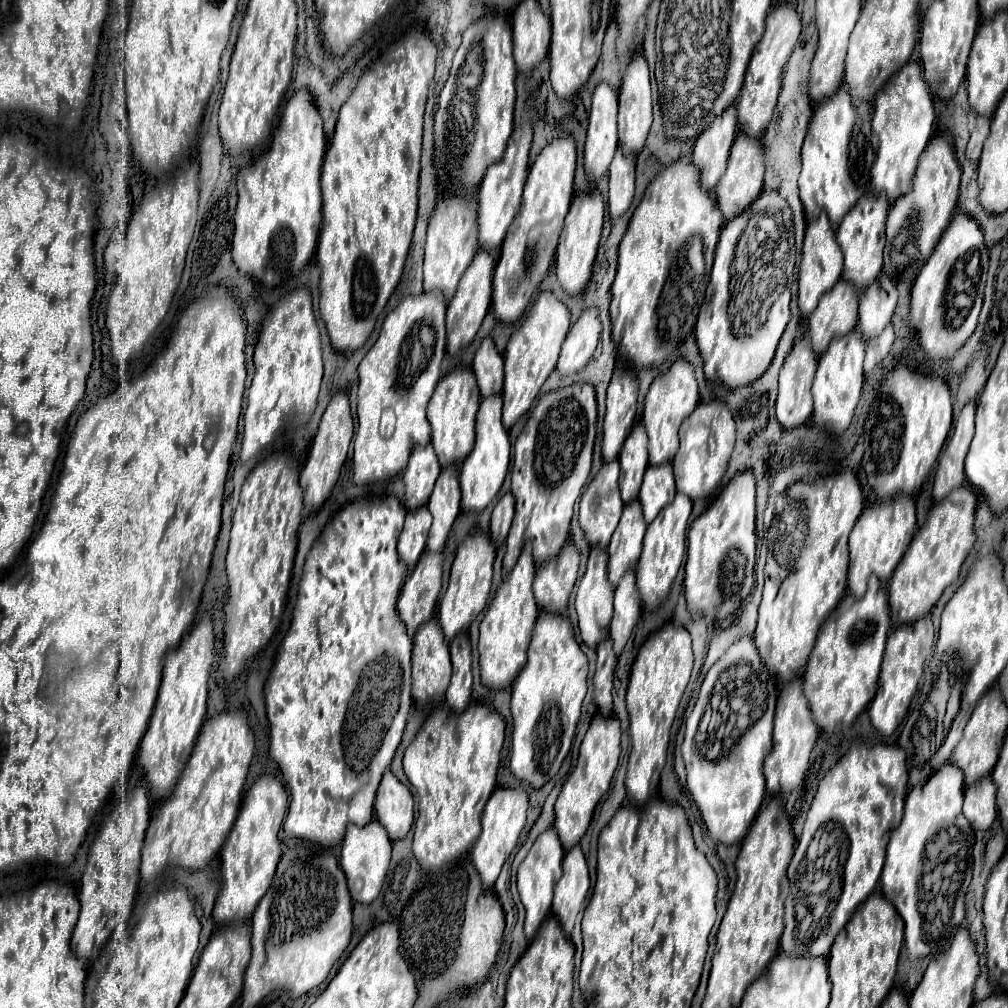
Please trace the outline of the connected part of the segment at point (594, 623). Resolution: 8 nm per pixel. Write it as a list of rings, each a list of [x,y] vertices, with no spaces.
[[[591,548],[589,562],[587,562],[585,574],[579,580],[579,590],[575,598],[575,610],[579,616],[579,632],[581,632],[583,642],[591,648],[595,648],[597,642],[603,638],[603,632],[609,630],[609,622],[613,616],[613,588],[609,586],[609,580],[607,580],[607,564],[609,564],[607,552],[601,548]]]

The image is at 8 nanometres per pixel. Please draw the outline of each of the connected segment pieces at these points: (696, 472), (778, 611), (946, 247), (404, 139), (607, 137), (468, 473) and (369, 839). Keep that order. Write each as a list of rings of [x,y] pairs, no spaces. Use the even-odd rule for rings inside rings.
[[[721,400],[699,402],[693,414],[687,416],[687,420],[683,420],[679,428],[679,440],[681,440],[681,446],[677,456],[673,458],[677,492],[687,494],[691,500],[709,496],[721,484],[731,450],[735,446],[735,420],[727,404]]]
[[[843,470],[833,478],[813,478],[811,482],[793,482],[785,494],[775,500],[775,518],[769,530],[769,554],[765,566],[765,588],[759,606],[757,628],[753,640],[761,654],[761,660],[779,682],[789,682],[799,670],[805,668],[809,652],[815,644],[817,630],[839,604],[847,588],[847,536],[853,530],[855,520],[863,510],[863,492],[853,470]]]
[[[957,212],[953,216],[951,224],[945,228],[943,236],[939,238],[939,244],[935,246],[933,254],[921,268],[921,272],[915,278],[915,284],[911,288],[909,324],[919,334],[919,342],[931,360],[955,354],[967,342],[967,338],[973,334],[973,330],[977,326],[981,302],[983,302],[985,276],[987,276],[987,248],[983,242],[983,230],[971,216]],[[971,258],[975,258],[979,262],[977,274],[973,278],[969,278],[965,272]],[[945,302],[957,302],[957,318],[963,318],[961,326],[957,326],[957,328],[947,326]]]
[[[415,28],[393,42],[361,74],[355,90],[339,112],[335,134],[331,138],[331,150],[327,148],[321,170],[323,222],[317,242],[317,262],[321,266],[319,312],[335,350],[353,352],[363,346],[377,322],[377,316],[383,312],[389,296],[399,284],[417,214],[423,112],[435,64],[435,42],[423,30]]]
[[[601,82],[591,100],[589,128],[585,142],[585,170],[589,180],[607,174],[617,148],[617,90]]]
[[[487,396],[481,400],[479,412],[477,412],[477,424],[475,424],[475,446],[471,454],[465,458],[459,474],[461,484],[461,508],[465,512],[481,512],[487,508],[487,504],[497,496],[511,458],[511,444],[507,430],[501,424],[501,396]]]
[[[371,820],[365,826],[355,826],[355,824],[347,826],[345,838],[341,842],[341,862],[339,864],[347,876],[347,884],[349,884],[353,902],[371,904],[379,896],[387,868],[389,868],[389,858],[391,858],[391,840],[387,836],[387,830],[377,820]]]

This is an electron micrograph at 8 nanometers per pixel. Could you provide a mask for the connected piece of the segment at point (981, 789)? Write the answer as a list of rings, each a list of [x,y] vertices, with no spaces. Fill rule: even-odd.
[[[985,776],[983,780],[977,780],[975,784],[965,788],[965,804],[963,814],[969,820],[971,828],[975,830],[987,830],[995,816],[997,816],[997,804],[995,804],[995,784],[991,776]]]

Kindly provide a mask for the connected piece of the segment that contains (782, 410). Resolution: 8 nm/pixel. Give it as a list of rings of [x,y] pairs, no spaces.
[[[807,334],[801,336],[795,346],[791,348],[781,372],[779,372],[779,396],[777,396],[777,420],[783,428],[797,428],[805,424],[811,418],[813,412],[813,400],[811,400],[811,382],[817,368],[817,356],[811,352],[811,346],[807,344]]]

